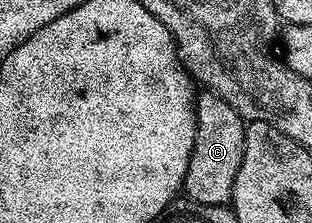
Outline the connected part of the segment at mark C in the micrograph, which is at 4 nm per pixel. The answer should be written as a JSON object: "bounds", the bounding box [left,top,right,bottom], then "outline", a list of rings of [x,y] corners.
{"bounds":[182,91,246,205],"outline":[[[200,91],[195,94],[194,100],[196,134],[182,193],[187,200],[194,203],[228,205],[234,195],[234,179],[238,179],[238,167],[242,167],[246,122],[218,93]]]}

